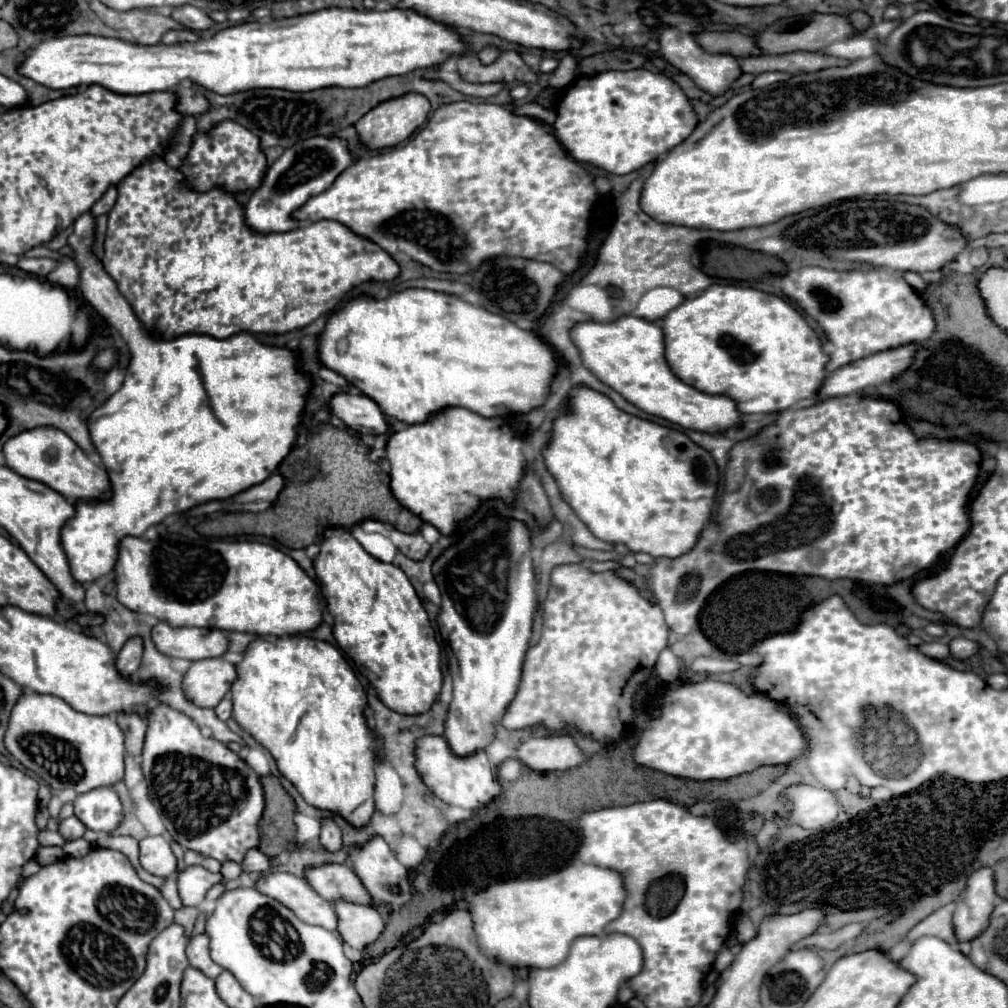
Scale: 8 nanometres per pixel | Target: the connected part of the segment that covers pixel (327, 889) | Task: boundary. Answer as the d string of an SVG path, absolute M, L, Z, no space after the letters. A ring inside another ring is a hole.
M322 864L304 868L306 882L326 900L350 900L356 904L372 904L366 888L358 884L354 872L346 864Z

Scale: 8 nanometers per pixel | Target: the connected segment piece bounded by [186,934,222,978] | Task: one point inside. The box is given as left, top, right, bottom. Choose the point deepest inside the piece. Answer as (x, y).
(198, 954)

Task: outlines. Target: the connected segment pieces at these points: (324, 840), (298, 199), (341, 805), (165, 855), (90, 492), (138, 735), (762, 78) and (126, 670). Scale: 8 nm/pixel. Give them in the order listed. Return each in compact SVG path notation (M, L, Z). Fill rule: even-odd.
M322 818L320 824L322 824L320 844L322 844L326 850L338 850L338 848L342 848L342 834L340 834L338 824L336 824L332 818Z
M314 136L310 140L304 140L302 144L294 144L268 168L262 186L252 194L250 202L244 208L244 224L256 234L292 230L296 226L296 220L292 220L290 212L306 204L308 198L330 188L336 176L344 172L350 164L350 150L346 142L338 138L322 140L322 136Z
M300 634L290 636L280 636L274 642L270 642L268 637L258 637L248 644L248 648L242 654L242 660L236 664L236 680L230 686L230 696L232 696L232 716L234 720L240 724L240 728L244 732L248 732L260 746L264 746L276 760L280 774L290 780L296 790L302 794L302 798L316 806L316 808L324 808L324 810L332 810L340 816L346 816L346 820L350 820L350 824L366 824L366 820L370 820L372 812L374 812L374 764L376 764L376 740L374 734L370 732L366 718L364 718L364 708L366 708L366 694L362 690L362 684L358 682L358 678L354 676L352 668L348 666L348 662L342 658L342 654L328 642L324 640L316 640L308 636Z
M148 836L140 840L140 864L144 870L160 878L176 874L176 856L164 836Z
M36 426L32 430L22 430L20 434L4 442L2 454L6 458L6 466L12 468L16 474L50 486L70 502L98 500L110 496L110 482L106 470L88 460L78 444L74 444L74 440L70 440L62 430L54 426Z
M118 712L116 722L120 730L124 732L124 744L126 752L130 756L140 756L142 754L142 744L144 744L144 732L146 732L146 720L136 714L136 712Z
M766 72L758 75L752 82L752 87L756 89L768 88L772 84L786 82L790 80L788 74L782 72Z
M132 638L116 654L116 670L124 680L130 680L138 670L138 660L142 658L142 638Z

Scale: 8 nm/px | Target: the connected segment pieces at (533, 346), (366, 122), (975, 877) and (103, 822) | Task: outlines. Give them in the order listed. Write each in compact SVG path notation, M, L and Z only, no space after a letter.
M406 288L402 292L390 294L386 300L376 300L372 296L350 298L340 310L328 314L324 332L318 336L318 358L320 358L322 366L326 366L326 368L334 370L336 374L344 376L348 384L356 386L362 394L372 398L388 418L396 418L404 424L420 424L422 420L426 420L426 416L430 416L430 412L434 412L434 408L446 408L446 404L460 406L460 408L470 408L472 412L478 412L480 416L524 414L524 412L528 412L528 410L532 410L532 408L546 402L552 378L556 374L556 360L554 360L554 354L552 354L550 346L540 336L536 336L534 332L520 330L510 320L506 320L498 314L486 312L484 308L474 306L470 302L464 302L458 296L436 292L436 290L424 290L424 288Z
M410 94L410 96L400 96L398 100L388 100L386 104L378 104L378 108L370 110L366 116L362 116L362 120L358 120L358 124L354 124L358 140L366 150L382 150L396 146L408 140L412 132L426 122L428 112L430 112L430 102L422 94Z
M990 866L976 868L966 882L964 892L958 898L958 908L954 914L954 930L958 932L958 940L972 940L986 928L986 920L990 920L990 912L994 910L996 890Z
M108 786L78 794L72 806L74 806L74 816L86 828L96 832L112 832L122 822L120 798Z

